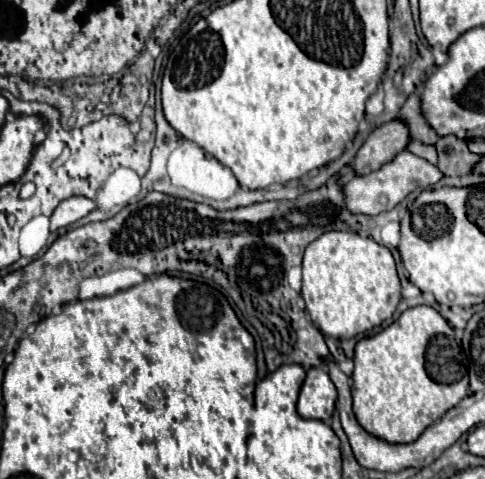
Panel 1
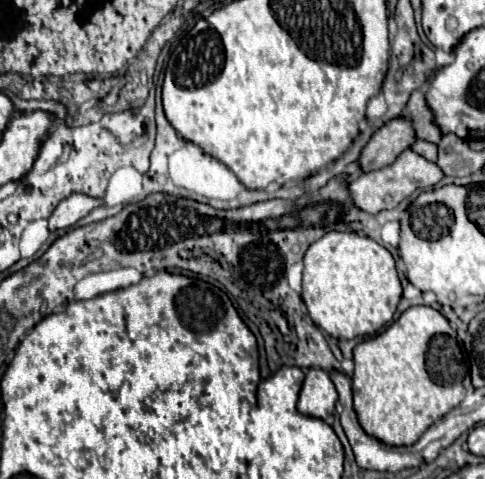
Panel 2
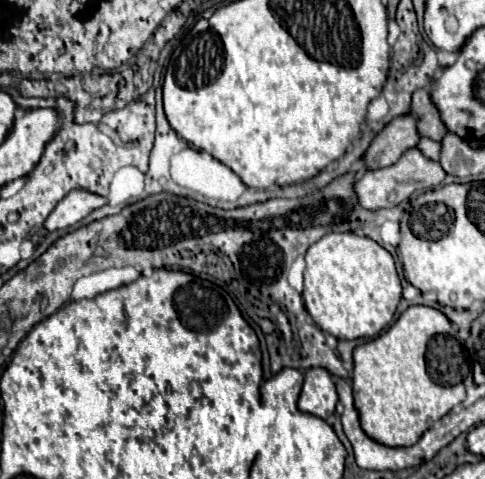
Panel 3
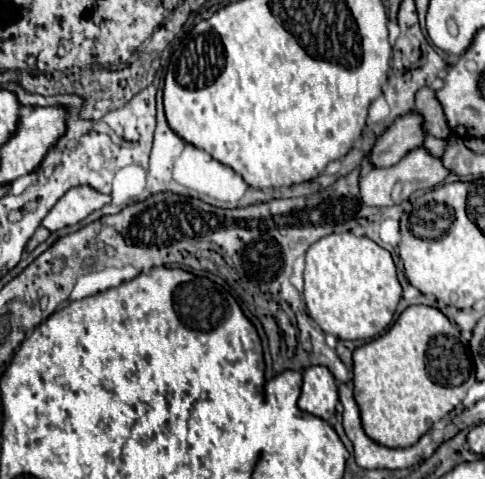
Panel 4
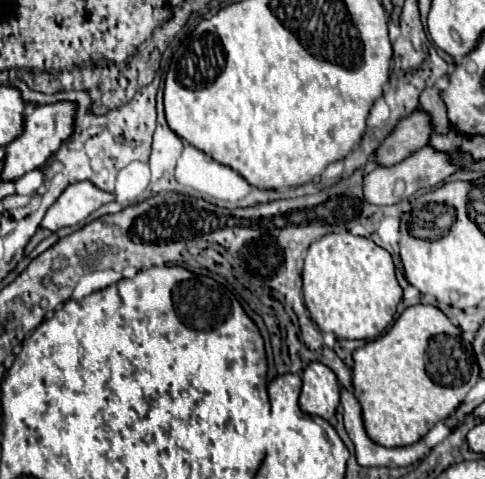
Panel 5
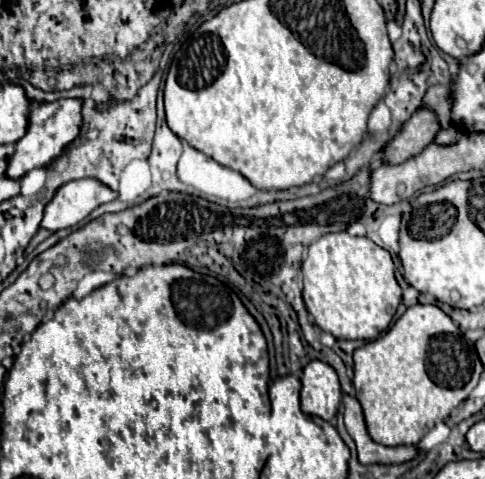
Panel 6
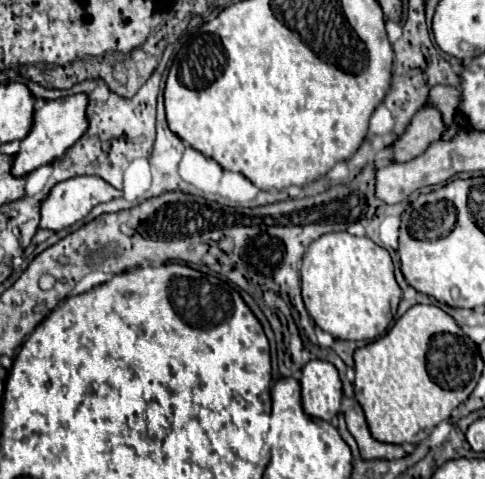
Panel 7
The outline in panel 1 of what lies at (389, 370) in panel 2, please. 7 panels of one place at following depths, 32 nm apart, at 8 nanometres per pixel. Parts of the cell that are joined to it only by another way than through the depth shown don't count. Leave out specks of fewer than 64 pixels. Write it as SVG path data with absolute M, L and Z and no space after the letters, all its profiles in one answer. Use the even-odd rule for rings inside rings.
M414 306L400 314L390 326L362 338L354 352L352 372L352 398L354 416L360 426L392 444L408 444L416 440L424 428L436 422L444 412L454 408L468 394L468 372L462 364L462 348L456 342L454 330L430 306Z

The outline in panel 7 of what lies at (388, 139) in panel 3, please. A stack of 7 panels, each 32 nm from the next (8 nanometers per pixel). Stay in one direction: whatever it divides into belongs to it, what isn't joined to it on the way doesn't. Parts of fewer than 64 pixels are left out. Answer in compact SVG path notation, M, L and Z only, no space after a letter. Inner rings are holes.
M432 106L420 108L416 116L410 120L406 132L390 146L394 162L408 162L420 156L432 142L440 138L444 132L444 122L440 112Z

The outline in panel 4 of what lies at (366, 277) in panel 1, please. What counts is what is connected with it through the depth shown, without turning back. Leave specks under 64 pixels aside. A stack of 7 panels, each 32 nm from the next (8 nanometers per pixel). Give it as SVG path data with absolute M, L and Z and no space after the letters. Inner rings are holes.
M328 234L314 242L306 252L304 300L312 320L340 340L376 338L394 318L402 298L402 286L388 250L374 240L344 234Z

